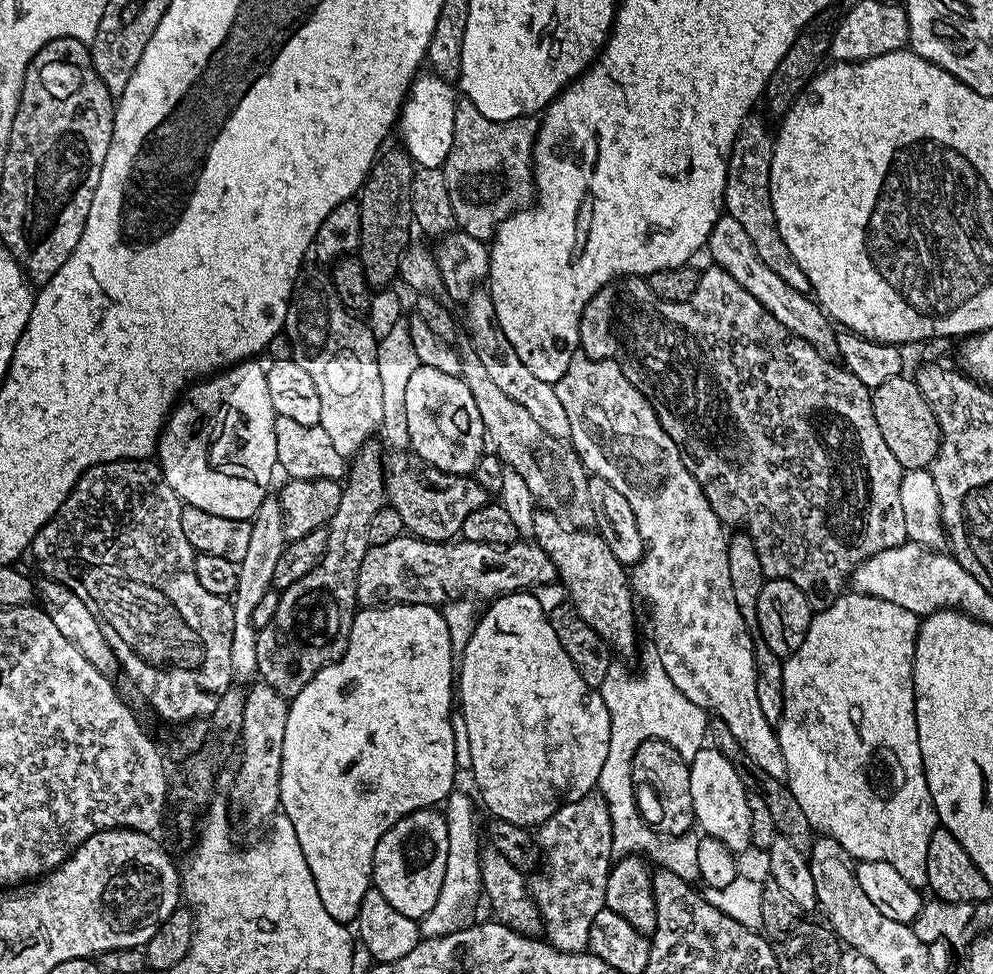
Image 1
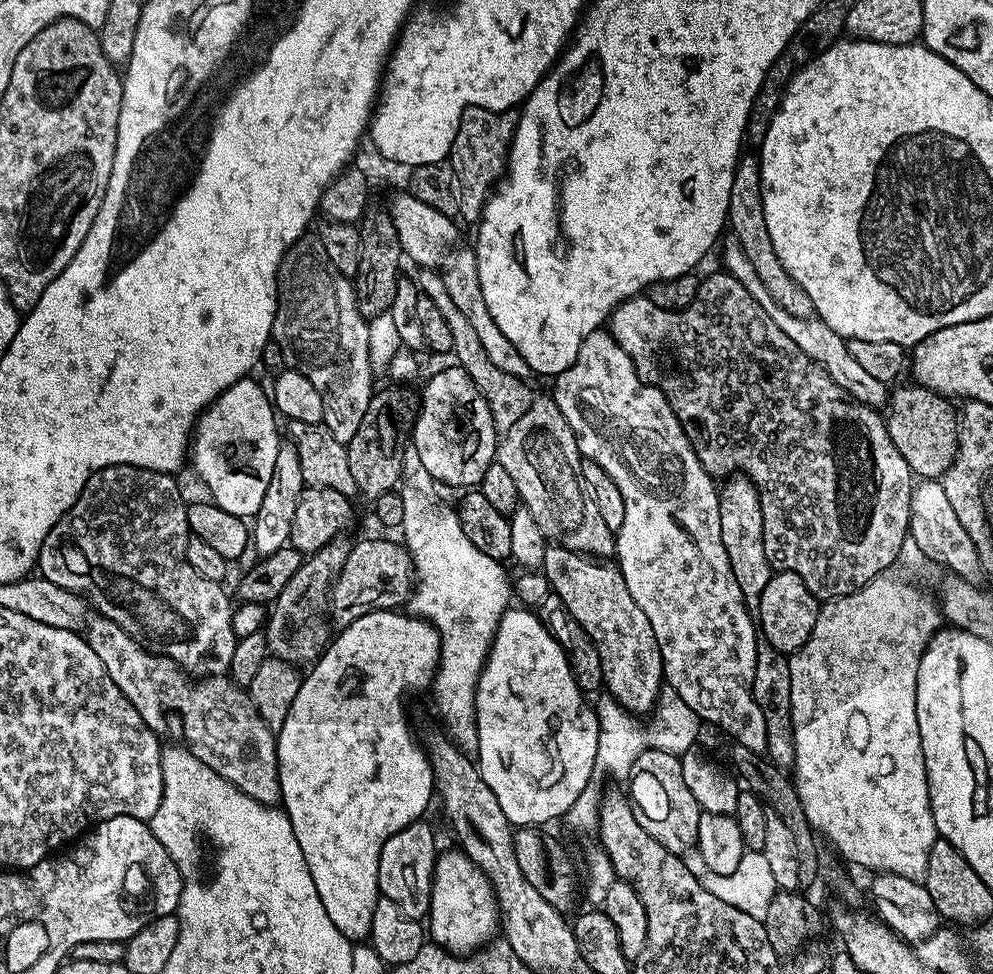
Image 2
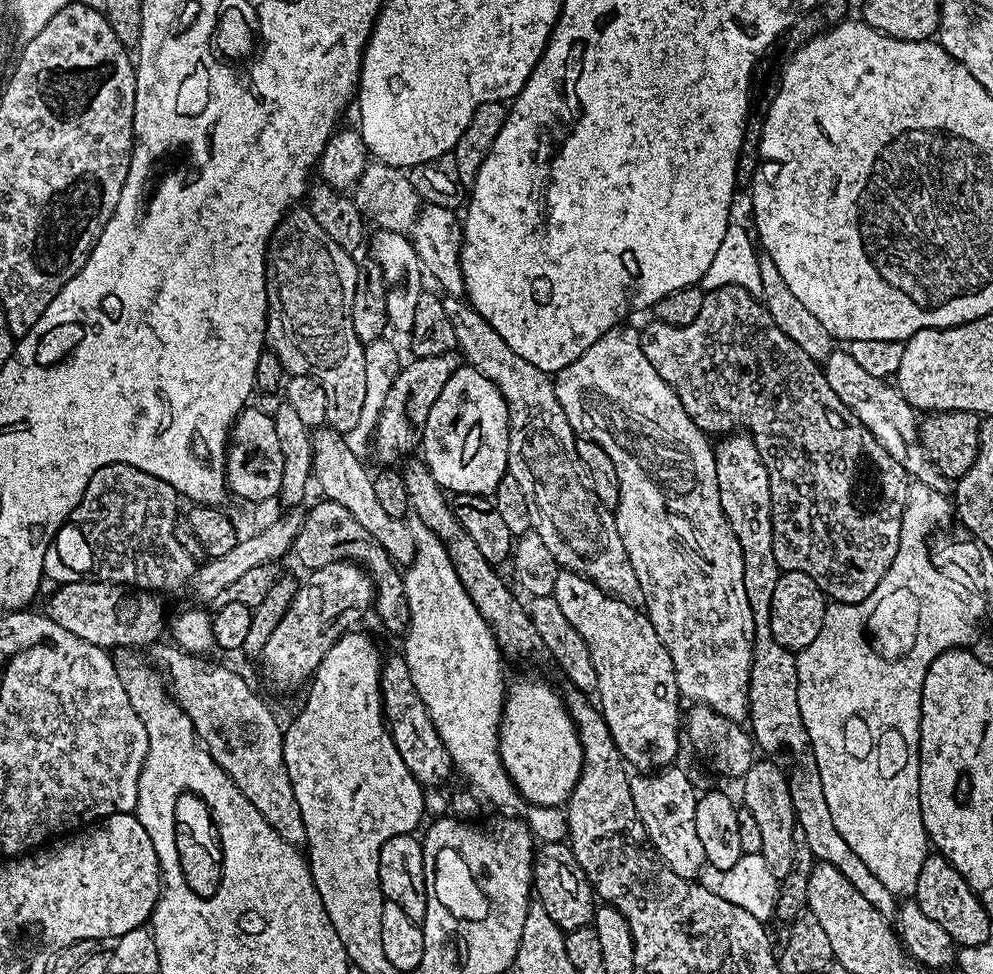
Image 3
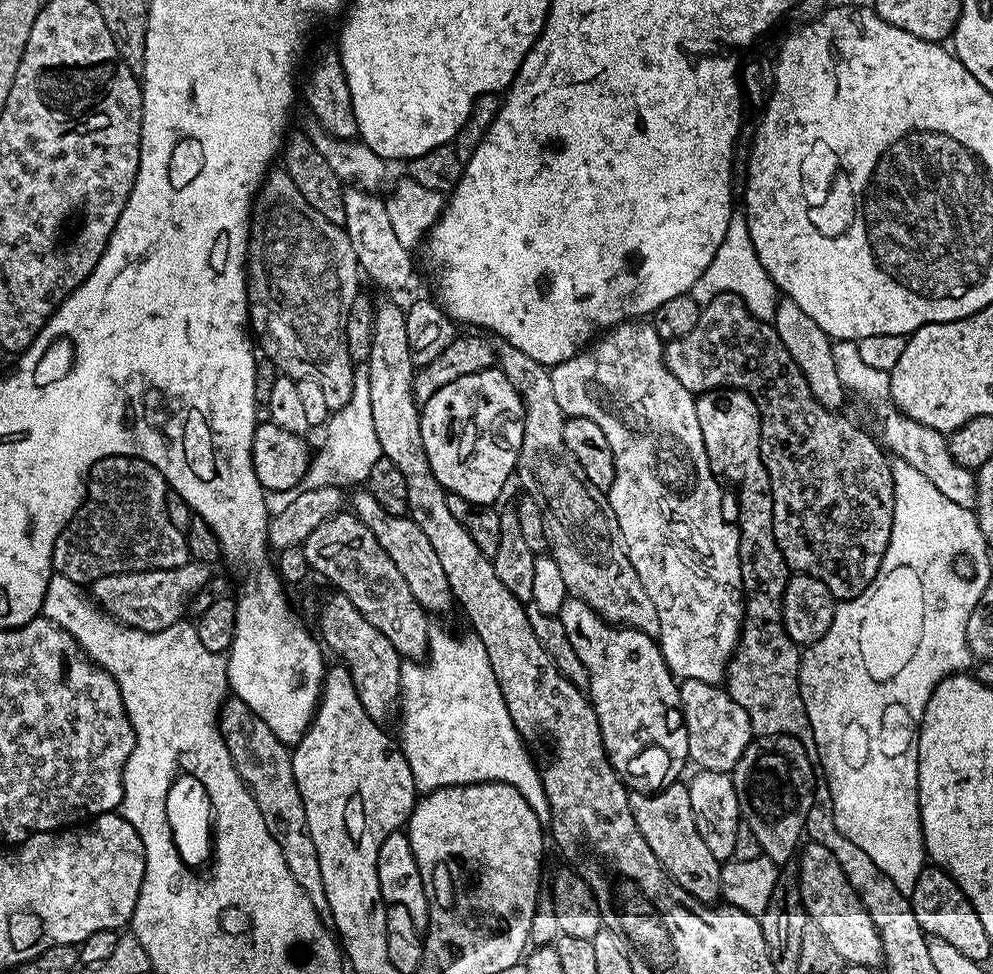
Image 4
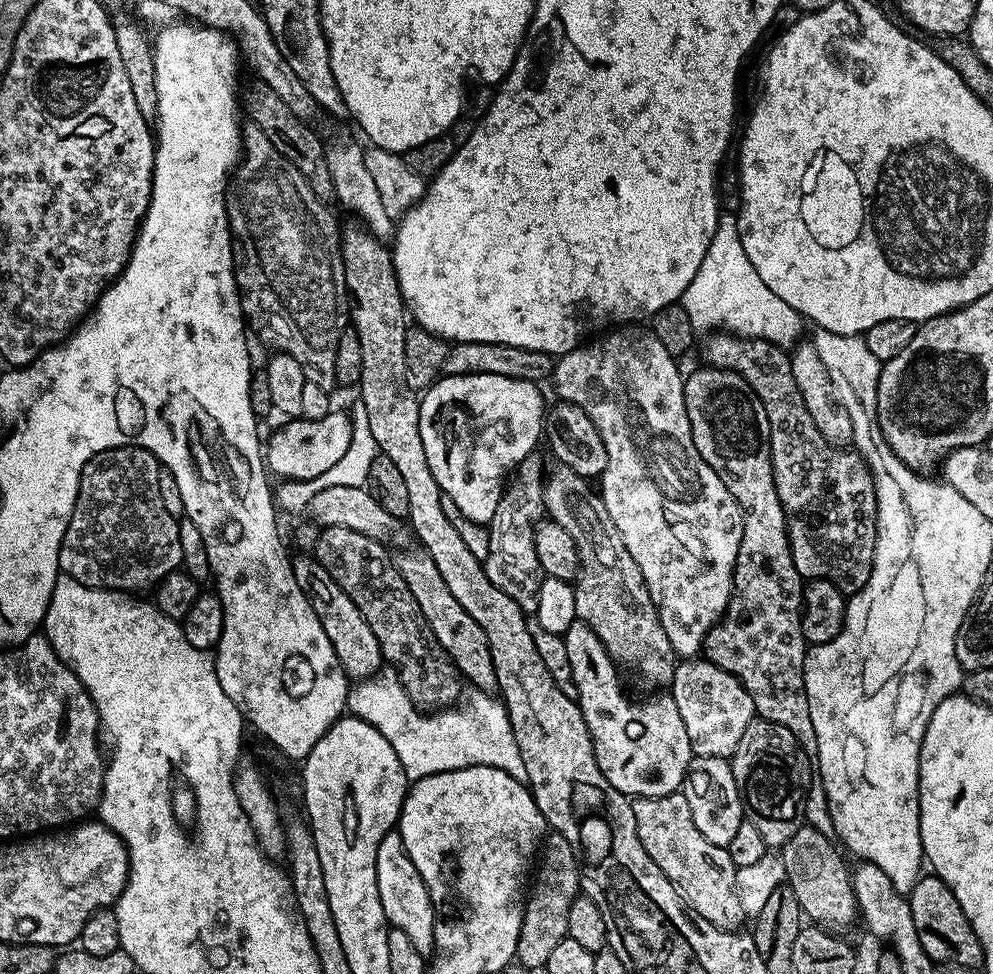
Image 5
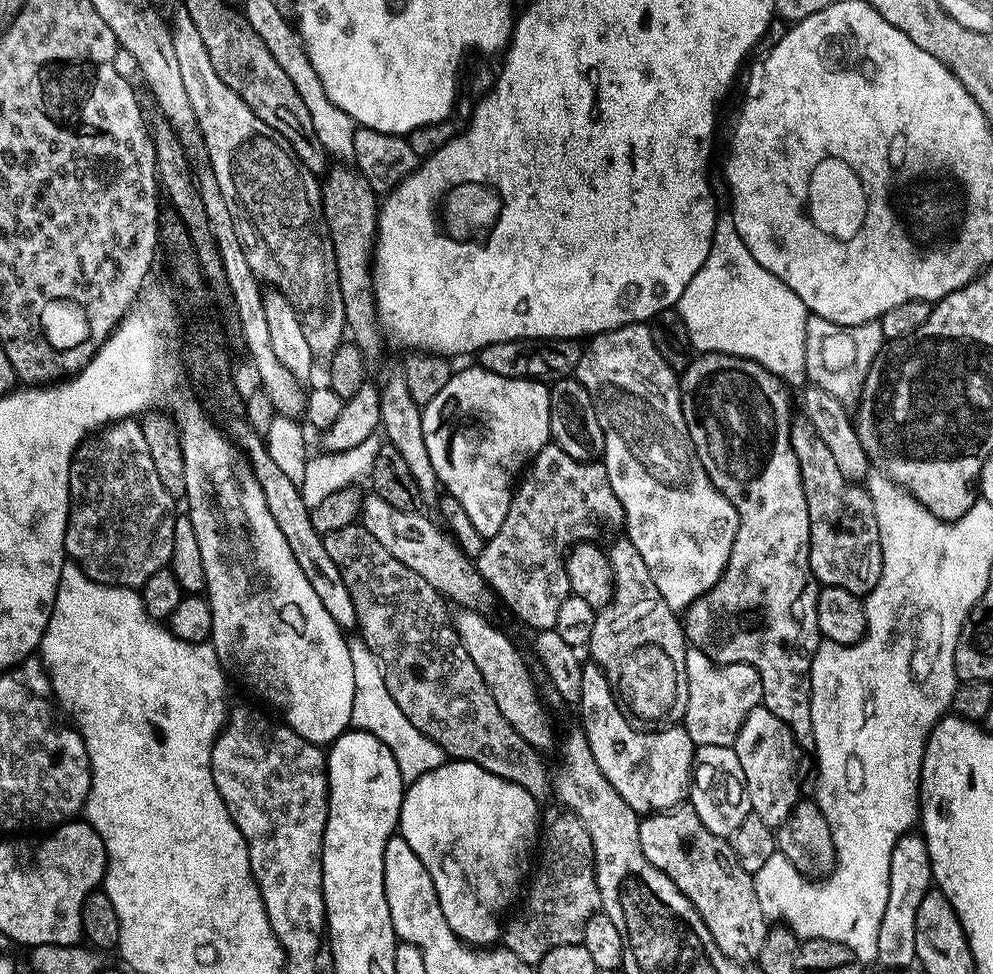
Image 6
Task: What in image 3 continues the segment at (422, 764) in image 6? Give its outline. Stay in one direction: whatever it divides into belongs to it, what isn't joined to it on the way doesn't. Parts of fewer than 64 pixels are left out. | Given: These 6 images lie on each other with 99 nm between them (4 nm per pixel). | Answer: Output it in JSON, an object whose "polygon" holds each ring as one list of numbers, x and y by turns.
{"polygon":[[422,523,414,528,416,535,416,558,407,569,404,582,404,593,408,595,408,652,406,659,410,678,414,678,414,690,424,699,424,705,432,716,434,726,452,759,453,769,457,773,464,772,468,780,472,780,473,789,480,788,481,797,488,796,492,804,516,804,515,815,528,826,529,832,540,844,562,843,568,839,568,817,563,807,543,808,537,804,521,802,512,780,507,776,499,758,500,752,500,720,504,714,504,697,506,695,506,679,500,669,502,661,500,648,492,634,492,627,478,614,478,606,470,602,470,594,462,586,454,566,450,562,450,554,446,546]]}

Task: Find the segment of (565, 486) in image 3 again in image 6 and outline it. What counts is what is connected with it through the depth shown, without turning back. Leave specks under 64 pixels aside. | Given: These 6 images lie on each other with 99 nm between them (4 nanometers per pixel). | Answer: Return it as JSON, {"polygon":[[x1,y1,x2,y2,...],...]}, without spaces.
{"polygon":[[647,578,641,580,632,580,629,584,621,583,614,593,612,599,606,607,599,609,595,613,596,621,592,627,592,633,588,639,587,651,592,651,591,659,597,668,602,669,604,677,608,680,608,685,612,688,612,695,616,698,616,704,620,707,620,712,635,727,641,730,659,730,669,726,676,726,684,719,684,711,686,710,686,702,688,701,688,679,686,678,686,641,684,638,684,629,681,621,678,619,677,613,662,598,662,594,658,594,658,586,654,586,654,582]]}

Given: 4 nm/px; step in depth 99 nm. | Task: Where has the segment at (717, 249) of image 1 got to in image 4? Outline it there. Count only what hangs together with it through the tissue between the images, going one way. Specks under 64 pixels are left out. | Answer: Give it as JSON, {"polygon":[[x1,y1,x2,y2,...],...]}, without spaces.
{"polygon":[[889,410,880,424,878,436,883,447,895,459,906,461,910,466,921,471,926,478,930,478,930,482,934,482,934,487,942,494,946,494,950,502,958,502,958,506,969,510,975,509,976,477,973,469,954,462,954,454,950,454,948,436,945,433,934,430,930,426,922,426,920,422,914,422,901,412]]}

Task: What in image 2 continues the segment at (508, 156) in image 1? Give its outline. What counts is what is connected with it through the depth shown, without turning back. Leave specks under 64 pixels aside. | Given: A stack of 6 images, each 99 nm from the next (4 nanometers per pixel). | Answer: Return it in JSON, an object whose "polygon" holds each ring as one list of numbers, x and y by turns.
{"polygon":[[469,108,462,114,458,134,454,134,454,142,450,146,447,159,458,178,461,217,465,216,472,222,479,221,484,204,505,175,508,151,519,122,520,113,516,110,495,112,489,108]]}

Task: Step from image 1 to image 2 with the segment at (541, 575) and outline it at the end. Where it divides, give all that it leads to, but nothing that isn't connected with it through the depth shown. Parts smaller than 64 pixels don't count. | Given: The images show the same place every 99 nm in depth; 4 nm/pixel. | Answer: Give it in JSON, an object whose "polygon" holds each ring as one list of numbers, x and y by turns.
{"polygon":[[360,540,348,550,344,568,332,583,330,616,343,626,371,612,400,610,409,603,414,592,412,555,403,543,392,540]]}

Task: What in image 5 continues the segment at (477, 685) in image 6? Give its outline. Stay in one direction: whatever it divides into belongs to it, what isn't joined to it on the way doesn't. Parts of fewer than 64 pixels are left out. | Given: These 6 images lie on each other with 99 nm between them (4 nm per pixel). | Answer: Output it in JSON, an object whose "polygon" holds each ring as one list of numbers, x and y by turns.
{"polygon":[[325,528,315,537,314,559,328,571,330,578,334,578,334,582,338,582,338,586,342,586,342,590,354,602,354,606,358,606,370,630,374,630,374,638,378,638,381,657,387,663,389,660,396,667,393,668,395,675,399,676,400,684,412,699,412,703,421,710,443,710,455,705,461,699,462,677,456,671,456,666,446,654,444,647,438,642,438,638,434,638,434,630,430,630,418,602,414,602,414,594,410,594,410,586,406,586,393,557,391,555,388,557,388,552,384,548,387,547,381,541,366,538,366,534,358,534,358,530]]}

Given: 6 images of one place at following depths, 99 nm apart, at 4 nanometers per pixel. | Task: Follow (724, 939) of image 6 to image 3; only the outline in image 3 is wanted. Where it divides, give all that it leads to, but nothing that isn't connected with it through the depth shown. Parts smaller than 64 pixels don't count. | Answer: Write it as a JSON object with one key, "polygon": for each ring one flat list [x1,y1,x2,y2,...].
{"polygon":[[669,766,655,774,636,774,630,779,630,794,644,823,648,840,656,853,674,874,687,880,696,880,706,867,702,842,696,829,696,802,698,792,692,789,692,780,677,766]]}

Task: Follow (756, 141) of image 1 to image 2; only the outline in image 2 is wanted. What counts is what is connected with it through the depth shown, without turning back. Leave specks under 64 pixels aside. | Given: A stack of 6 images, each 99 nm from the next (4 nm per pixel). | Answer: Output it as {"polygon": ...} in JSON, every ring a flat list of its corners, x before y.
{"polygon":[[741,155,740,161,736,163,734,186,730,186,727,227,730,232,732,228,731,235,742,246,746,258,750,258,750,266,758,270,758,278,762,278,766,290,776,299,778,306,782,306,786,314,794,314,798,318,811,317,812,303,806,290,802,290,802,286,798,286,790,274,786,274,786,266,782,266,778,254,774,254,774,242,770,242,770,230,766,230,766,214,762,210,760,161,755,155]]}

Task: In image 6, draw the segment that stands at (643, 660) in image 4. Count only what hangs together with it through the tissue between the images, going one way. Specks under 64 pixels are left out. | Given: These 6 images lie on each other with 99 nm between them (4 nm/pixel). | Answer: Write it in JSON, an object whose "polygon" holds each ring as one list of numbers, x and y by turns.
{"polygon":[[588,662,582,667,582,694,578,705,580,724,588,745,598,762,598,770,606,774,610,786,638,814,667,812,685,803,694,771,694,745,682,726,659,730,641,730,620,712,612,688,602,669]]}

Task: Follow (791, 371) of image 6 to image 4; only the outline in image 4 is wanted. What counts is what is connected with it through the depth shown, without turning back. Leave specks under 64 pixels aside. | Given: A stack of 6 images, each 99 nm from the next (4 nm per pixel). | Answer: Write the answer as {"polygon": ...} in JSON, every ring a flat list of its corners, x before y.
{"polygon":[[740,210,733,211,730,222,726,226,726,238,722,238,722,246,718,246,718,254,714,254,710,266,702,270,702,278,694,282,690,295,703,306,709,304,715,296,723,292,729,292,742,298,746,310,754,318,771,321,776,315,778,299,776,283,768,277,762,262,758,262,754,242,750,242,748,219]]}

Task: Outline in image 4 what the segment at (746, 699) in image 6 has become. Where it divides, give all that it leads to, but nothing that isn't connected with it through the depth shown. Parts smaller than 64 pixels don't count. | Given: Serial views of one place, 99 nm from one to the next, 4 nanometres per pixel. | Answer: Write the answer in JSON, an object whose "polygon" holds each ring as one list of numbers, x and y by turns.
{"polygon":[[680,680,680,706,679,709,684,713,684,725,688,735,688,758,697,769,705,772,727,772,731,773,735,768,738,758,746,750,746,746,752,743,754,733,750,726,750,718,738,702,720,684,707,684,697,680]]}

